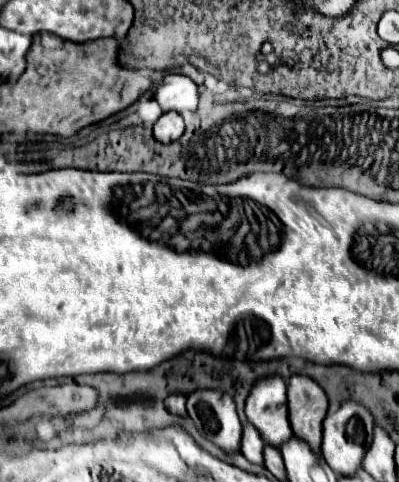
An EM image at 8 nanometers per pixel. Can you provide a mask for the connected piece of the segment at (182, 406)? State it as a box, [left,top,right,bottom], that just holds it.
[164,393,186,417]

